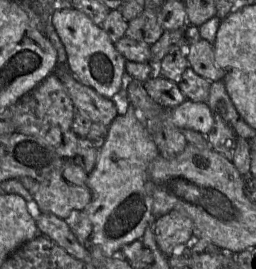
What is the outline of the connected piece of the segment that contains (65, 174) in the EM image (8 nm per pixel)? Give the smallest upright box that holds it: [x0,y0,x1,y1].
[34,159,90,219]

